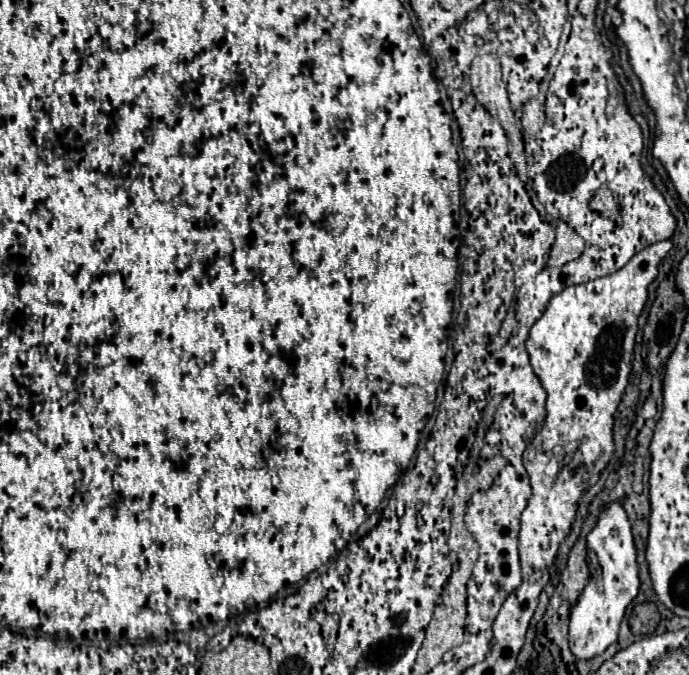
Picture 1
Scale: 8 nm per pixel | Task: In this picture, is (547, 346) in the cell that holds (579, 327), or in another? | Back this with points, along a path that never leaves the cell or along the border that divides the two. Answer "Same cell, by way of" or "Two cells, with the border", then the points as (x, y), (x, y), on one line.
Same cell, by way of (577, 339)

